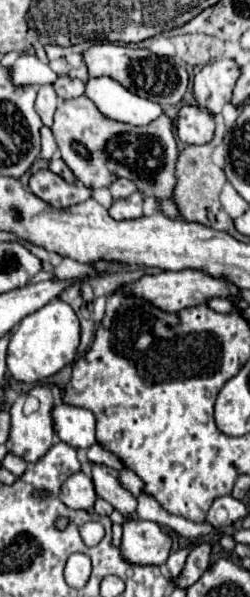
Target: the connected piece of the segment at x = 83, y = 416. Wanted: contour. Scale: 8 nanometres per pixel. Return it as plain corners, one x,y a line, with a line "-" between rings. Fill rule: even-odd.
59,404
53,410
55,432
63,442
73,448
91,448
95,438
95,416
85,408
75,408
67,404

